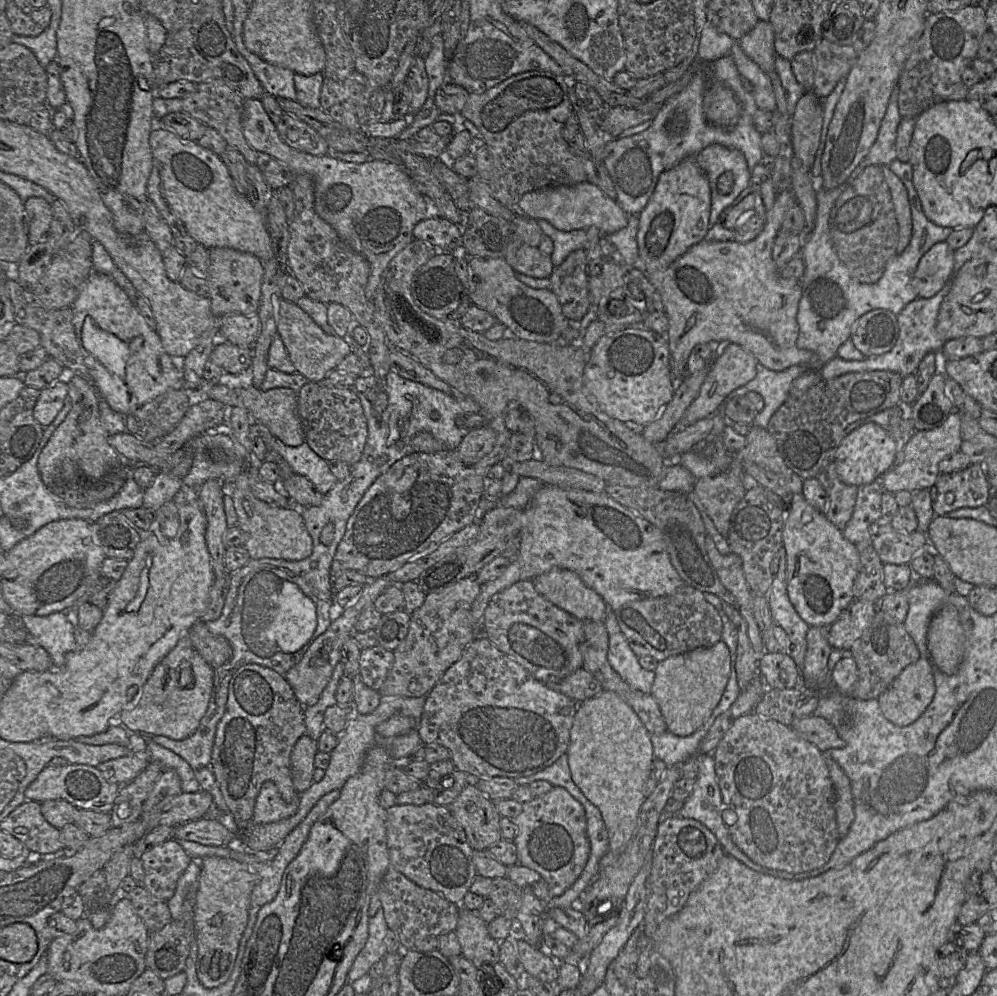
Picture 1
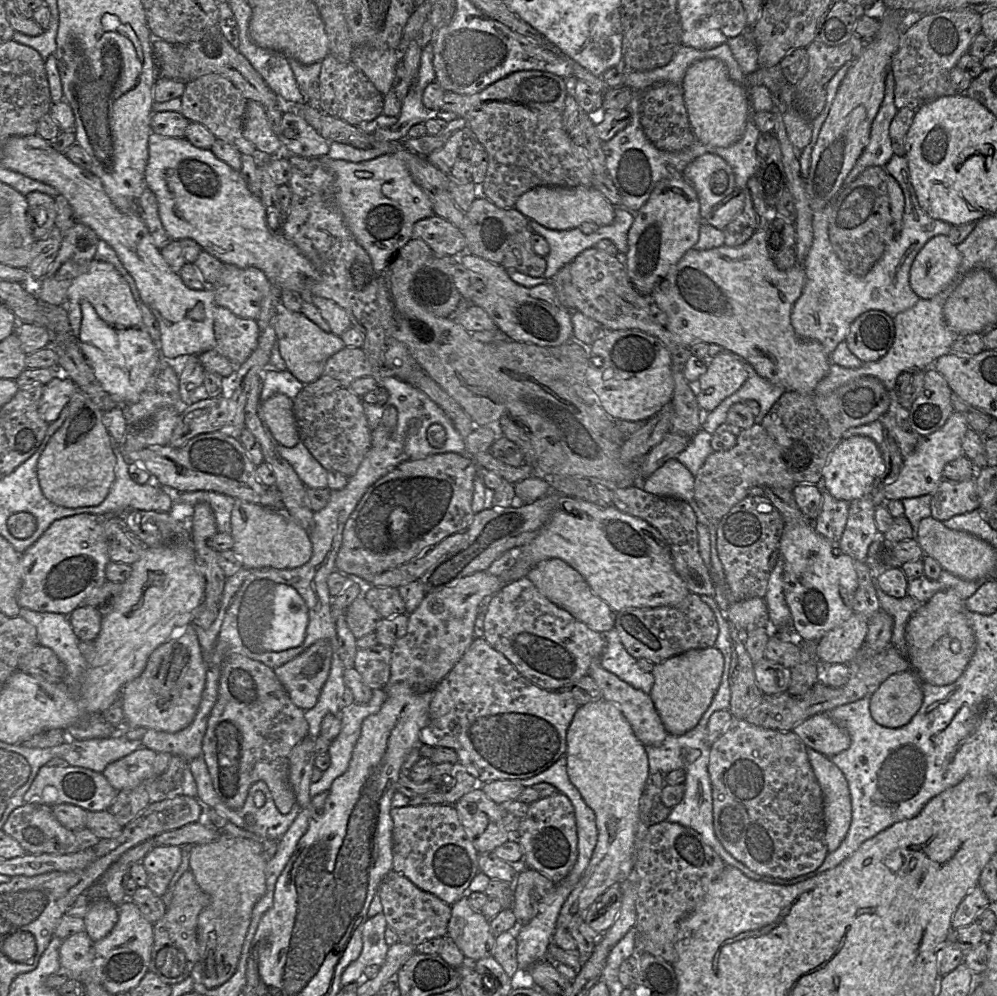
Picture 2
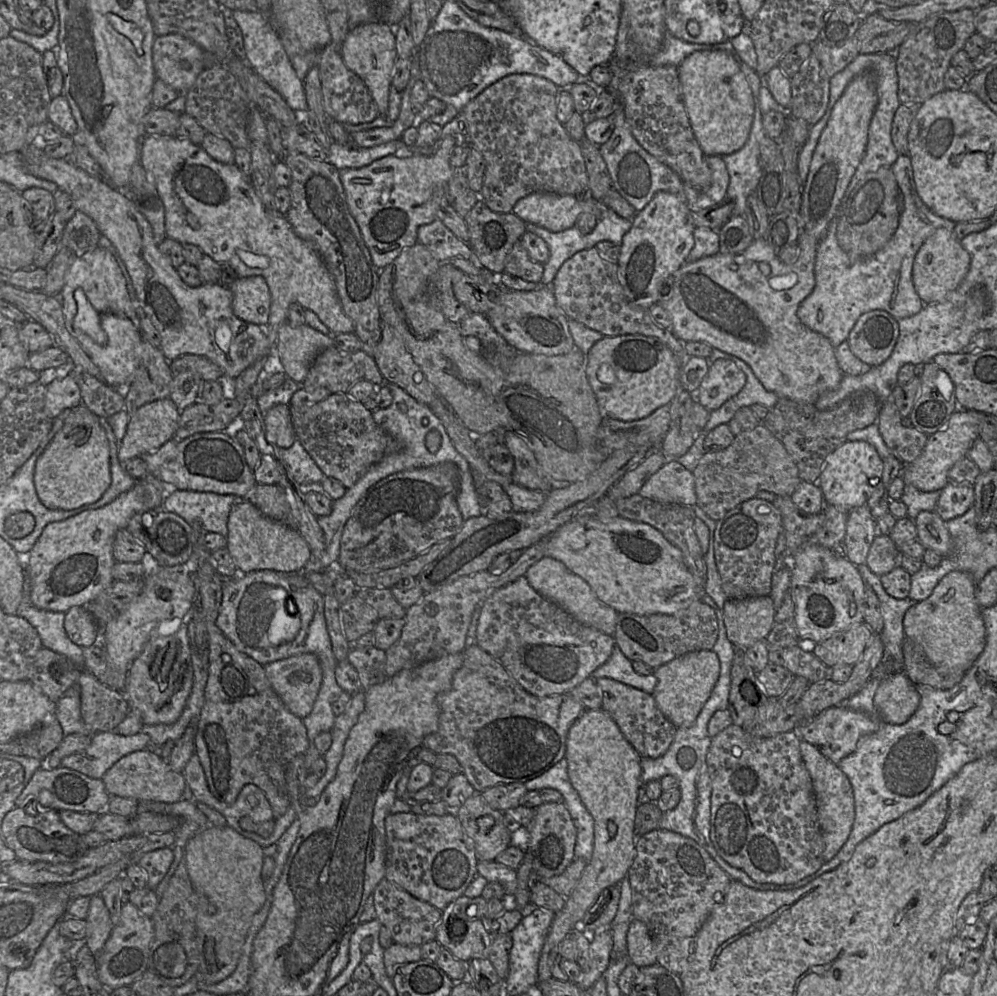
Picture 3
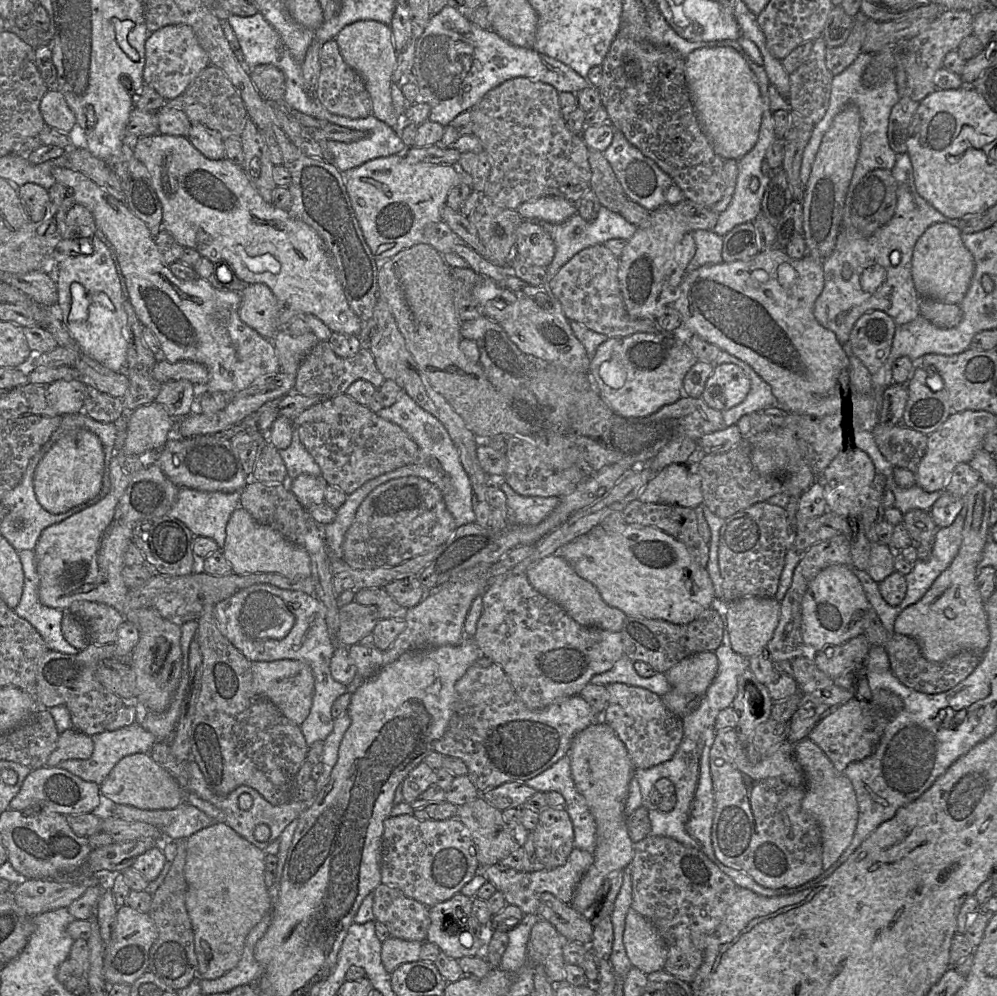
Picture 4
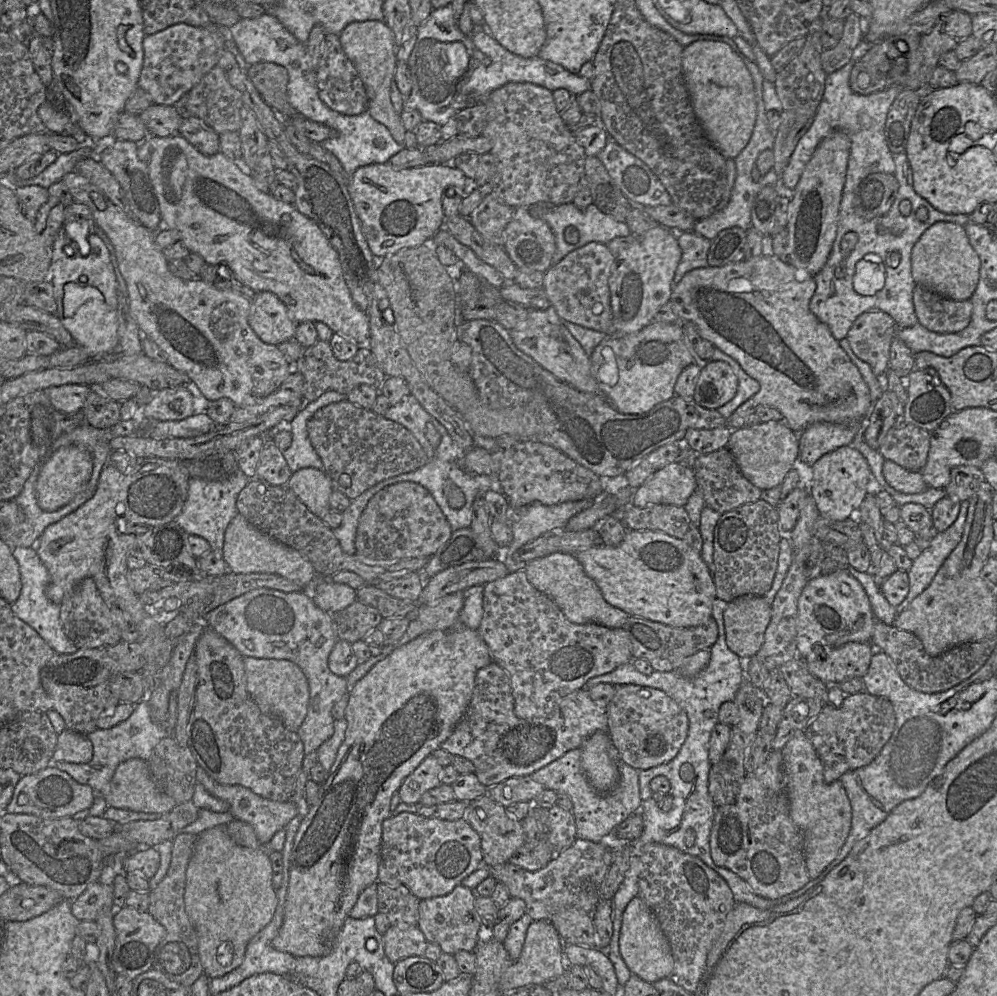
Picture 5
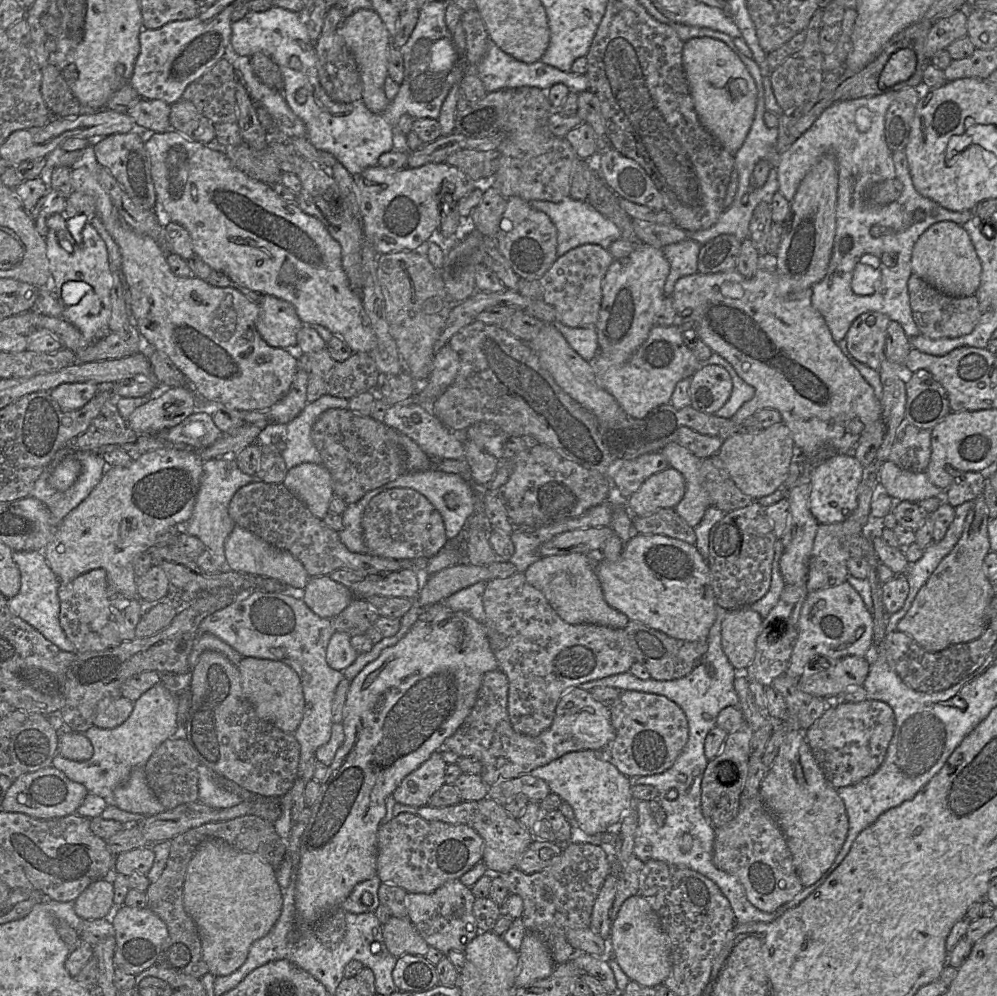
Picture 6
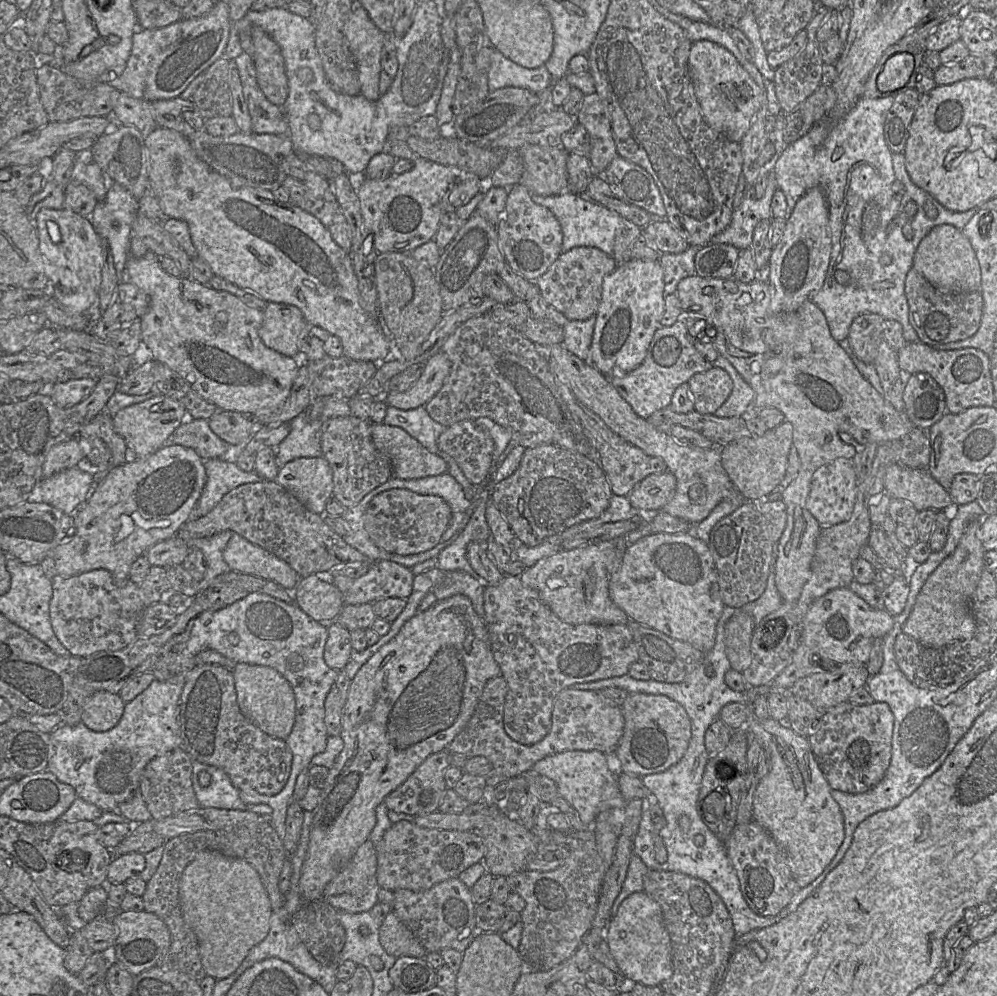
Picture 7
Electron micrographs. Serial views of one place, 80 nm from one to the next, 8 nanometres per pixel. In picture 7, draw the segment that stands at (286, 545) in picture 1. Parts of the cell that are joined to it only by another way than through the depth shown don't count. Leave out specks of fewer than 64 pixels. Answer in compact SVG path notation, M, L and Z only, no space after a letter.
M235 532L224 549L223 557L231 571L270 580L285 589L295 589L301 579L287 562Z

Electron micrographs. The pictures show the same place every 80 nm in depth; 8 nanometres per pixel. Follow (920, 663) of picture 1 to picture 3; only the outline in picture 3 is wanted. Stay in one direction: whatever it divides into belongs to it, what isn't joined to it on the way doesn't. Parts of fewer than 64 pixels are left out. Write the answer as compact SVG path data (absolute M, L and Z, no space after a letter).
M903 672L885 677L875 693L874 705L880 719L888 724L906 723L920 703L916 686Z

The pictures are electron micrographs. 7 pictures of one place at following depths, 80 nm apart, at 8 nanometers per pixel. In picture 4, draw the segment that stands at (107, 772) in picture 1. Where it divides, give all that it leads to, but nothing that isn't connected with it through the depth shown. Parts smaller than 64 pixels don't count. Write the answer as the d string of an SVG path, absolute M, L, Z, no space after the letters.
M135 753L123 757L100 785L100 792L117 805L131 805L139 809L173 809L185 799L186 792L171 774L160 767L149 753Z

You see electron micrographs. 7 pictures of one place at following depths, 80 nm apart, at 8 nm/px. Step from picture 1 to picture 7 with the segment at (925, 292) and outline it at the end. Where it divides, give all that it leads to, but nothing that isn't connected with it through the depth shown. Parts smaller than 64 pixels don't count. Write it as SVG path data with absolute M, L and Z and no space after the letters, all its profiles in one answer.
M950 224L935 226L916 250L914 268L945 293L980 292L981 269L975 251L962 230Z

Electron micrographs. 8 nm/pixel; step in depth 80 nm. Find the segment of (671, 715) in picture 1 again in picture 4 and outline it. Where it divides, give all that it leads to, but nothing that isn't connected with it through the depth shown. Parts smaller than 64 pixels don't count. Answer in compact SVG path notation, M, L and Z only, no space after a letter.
M712 651L690 655L665 672L670 685L662 696L666 708L684 718L699 704L718 670L718 658Z

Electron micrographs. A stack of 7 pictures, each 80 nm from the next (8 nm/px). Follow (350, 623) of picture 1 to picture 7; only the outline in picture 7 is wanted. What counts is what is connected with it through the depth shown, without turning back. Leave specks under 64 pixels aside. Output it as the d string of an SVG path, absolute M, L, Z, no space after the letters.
M236 663L232 674L242 714L266 734L285 740L296 716L295 695L288 680L274 668L248 663Z

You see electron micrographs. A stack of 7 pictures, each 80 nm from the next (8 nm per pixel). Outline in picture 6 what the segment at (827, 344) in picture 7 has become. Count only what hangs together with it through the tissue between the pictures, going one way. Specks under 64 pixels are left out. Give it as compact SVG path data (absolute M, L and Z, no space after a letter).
M763 259L761 268L753 278L745 278L738 270L714 274L695 273L679 279L671 295L674 308L680 316L680 321L676 324L680 326L691 320L697 322L701 340L714 353L723 357L737 375L755 389L753 398L744 403L731 419L742 425L745 419L758 410L777 410L782 422L791 431L796 451L806 460L802 464L802 474L797 484L786 492L789 520L780 539L783 553L779 565L787 585L806 585L809 561L818 531L819 523L809 507L811 469L834 454L851 453L852 443L846 443L846 439L861 436L882 417L881 401L875 397L871 385L833 340L823 316L812 306L812 294L812 288L792 291L777 275L773 261Z

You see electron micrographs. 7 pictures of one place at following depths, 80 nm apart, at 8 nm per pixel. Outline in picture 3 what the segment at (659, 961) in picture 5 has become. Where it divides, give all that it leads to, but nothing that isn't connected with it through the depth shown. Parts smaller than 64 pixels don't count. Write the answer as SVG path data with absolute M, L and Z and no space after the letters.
M632 919L626 941L631 963L639 968L657 963L651 934L643 922Z

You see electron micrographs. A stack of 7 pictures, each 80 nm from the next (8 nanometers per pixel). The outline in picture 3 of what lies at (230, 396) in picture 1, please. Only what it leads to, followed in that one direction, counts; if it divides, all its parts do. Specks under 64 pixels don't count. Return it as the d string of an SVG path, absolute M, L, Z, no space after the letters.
M278 404L267 411L264 417L267 441L281 448L290 448L296 440L291 408L286 404Z

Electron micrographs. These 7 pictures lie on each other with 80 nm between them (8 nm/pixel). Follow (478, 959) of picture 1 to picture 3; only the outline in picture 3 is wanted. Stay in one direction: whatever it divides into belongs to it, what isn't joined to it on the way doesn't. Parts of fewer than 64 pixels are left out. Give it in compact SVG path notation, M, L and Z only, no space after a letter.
M465 894L456 898L442 910L436 928L435 940L463 962L488 958L493 939L487 921L468 914L470 905L470 898Z

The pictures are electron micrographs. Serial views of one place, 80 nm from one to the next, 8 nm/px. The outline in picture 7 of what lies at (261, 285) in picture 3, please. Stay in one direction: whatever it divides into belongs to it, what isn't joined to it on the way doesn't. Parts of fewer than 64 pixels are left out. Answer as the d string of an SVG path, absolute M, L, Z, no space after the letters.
M268 302L259 336L270 349L289 357L297 357L301 342L310 334L311 325L294 305Z

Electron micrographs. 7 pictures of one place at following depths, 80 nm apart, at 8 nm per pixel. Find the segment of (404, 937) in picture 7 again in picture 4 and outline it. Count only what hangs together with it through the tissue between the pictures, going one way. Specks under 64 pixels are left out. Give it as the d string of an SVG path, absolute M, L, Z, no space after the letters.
M395 937L382 942L381 959L387 972L392 973L399 965L417 961L420 958L422 943Z

